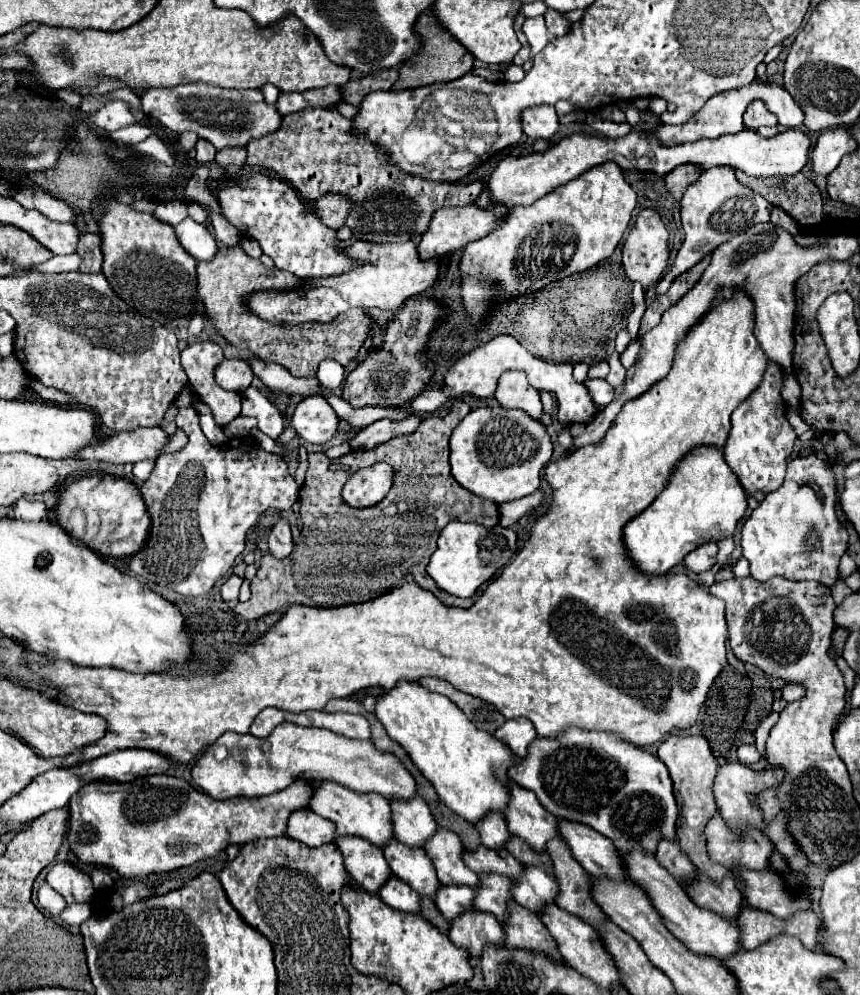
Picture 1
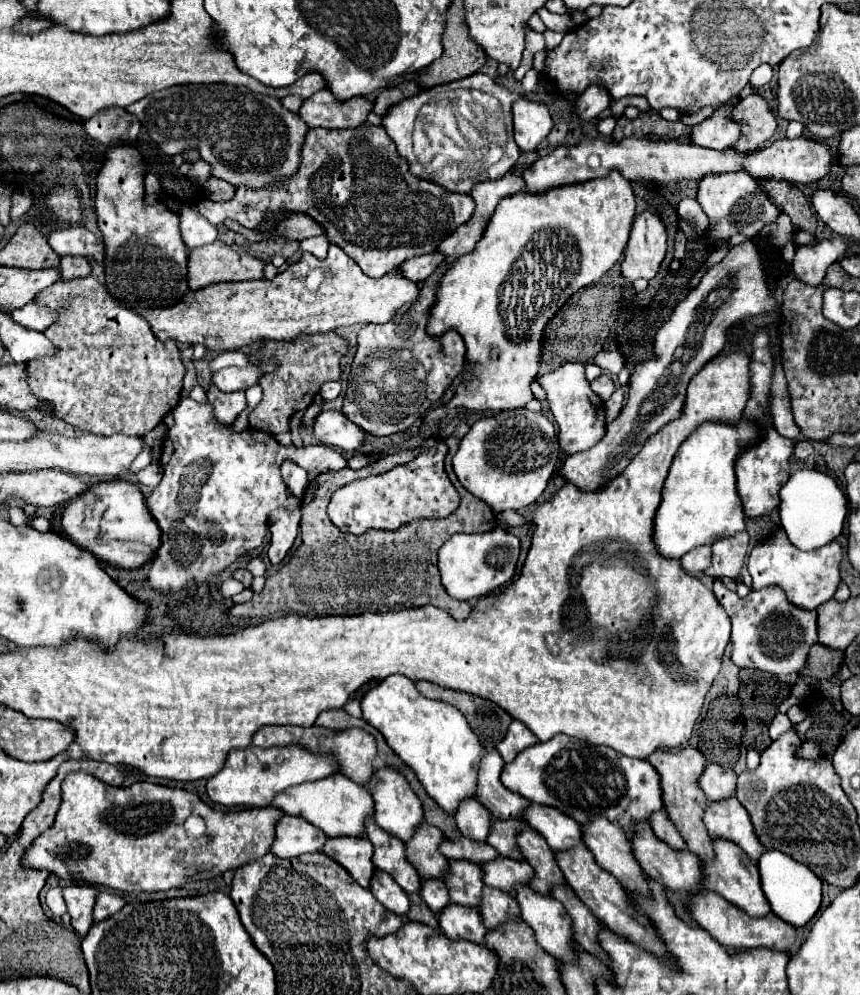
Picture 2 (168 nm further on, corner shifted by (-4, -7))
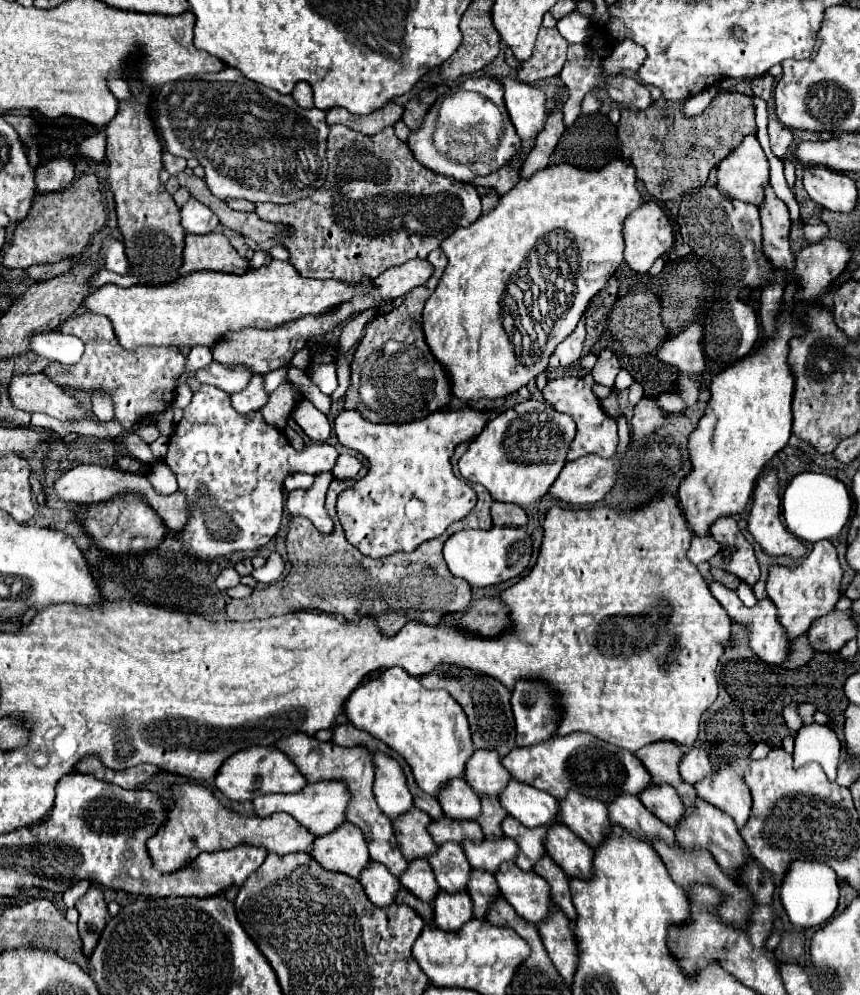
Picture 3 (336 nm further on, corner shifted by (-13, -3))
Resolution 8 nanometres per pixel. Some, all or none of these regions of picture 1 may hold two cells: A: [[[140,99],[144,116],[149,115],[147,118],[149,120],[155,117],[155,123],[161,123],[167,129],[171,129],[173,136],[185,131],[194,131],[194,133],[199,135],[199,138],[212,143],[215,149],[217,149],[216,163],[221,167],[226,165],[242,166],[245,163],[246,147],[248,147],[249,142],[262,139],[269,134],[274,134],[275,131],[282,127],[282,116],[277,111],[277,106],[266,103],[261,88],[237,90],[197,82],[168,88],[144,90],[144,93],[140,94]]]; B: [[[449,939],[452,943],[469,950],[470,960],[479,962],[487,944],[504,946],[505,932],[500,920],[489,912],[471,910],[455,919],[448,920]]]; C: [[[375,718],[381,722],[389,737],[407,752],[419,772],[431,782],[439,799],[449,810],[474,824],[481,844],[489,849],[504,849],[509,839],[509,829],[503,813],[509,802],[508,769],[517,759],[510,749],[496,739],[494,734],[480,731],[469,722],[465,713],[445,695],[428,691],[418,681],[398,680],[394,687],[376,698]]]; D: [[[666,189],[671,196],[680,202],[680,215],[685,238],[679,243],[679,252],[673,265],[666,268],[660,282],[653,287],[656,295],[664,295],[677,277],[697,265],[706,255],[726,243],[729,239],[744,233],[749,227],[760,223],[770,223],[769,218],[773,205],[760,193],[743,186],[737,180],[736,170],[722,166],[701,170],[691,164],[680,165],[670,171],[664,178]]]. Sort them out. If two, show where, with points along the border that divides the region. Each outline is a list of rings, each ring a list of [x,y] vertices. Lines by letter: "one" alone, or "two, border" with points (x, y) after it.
A: two, border (245, 148), (228, 148), (217, 152)
B: one
C: two, border (502, 813), (498, 810), (490, 810), (474, 824)
D: two, border (701, 170), (684, 191), (679, 199), (680, 201)

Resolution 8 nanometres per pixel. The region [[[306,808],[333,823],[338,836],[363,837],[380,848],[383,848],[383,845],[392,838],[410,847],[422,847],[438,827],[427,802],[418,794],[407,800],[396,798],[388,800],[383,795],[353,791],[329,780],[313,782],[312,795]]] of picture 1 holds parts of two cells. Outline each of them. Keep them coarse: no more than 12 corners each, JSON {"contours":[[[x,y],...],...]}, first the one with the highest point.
{"contours":[[[329,780],[306,808],[338,836],[380,848],[394,838],[390,803]],[[420,795],[389,803],[394,838],[422,847],[437,830]]]}

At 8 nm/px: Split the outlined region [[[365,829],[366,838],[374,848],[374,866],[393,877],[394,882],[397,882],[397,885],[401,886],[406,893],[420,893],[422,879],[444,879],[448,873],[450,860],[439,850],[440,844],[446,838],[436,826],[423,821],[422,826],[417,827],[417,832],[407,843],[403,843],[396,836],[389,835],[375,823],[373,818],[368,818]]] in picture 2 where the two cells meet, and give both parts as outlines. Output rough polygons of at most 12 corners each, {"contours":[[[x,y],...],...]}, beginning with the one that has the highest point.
{"contours":[[[368,818],[366,838],[376,869],[406,893],[420,893],[422,877],[406,843]],[[423,821],[406,843],[422,879],[444,879],[441,830]]]}

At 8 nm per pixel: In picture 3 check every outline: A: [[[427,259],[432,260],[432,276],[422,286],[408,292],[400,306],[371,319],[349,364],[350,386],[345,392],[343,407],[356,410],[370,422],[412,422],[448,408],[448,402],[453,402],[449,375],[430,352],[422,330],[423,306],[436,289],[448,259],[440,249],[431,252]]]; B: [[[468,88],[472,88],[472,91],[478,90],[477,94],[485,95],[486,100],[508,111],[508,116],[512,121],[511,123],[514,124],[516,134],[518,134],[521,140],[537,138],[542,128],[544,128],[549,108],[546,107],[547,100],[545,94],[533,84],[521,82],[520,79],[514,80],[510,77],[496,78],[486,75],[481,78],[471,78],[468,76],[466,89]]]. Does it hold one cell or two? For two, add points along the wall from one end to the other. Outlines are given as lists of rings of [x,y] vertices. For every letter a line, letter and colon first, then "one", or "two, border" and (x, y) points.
A: one
B: two, border (498, 78), (502, 88), (502, 99), (505, 108)

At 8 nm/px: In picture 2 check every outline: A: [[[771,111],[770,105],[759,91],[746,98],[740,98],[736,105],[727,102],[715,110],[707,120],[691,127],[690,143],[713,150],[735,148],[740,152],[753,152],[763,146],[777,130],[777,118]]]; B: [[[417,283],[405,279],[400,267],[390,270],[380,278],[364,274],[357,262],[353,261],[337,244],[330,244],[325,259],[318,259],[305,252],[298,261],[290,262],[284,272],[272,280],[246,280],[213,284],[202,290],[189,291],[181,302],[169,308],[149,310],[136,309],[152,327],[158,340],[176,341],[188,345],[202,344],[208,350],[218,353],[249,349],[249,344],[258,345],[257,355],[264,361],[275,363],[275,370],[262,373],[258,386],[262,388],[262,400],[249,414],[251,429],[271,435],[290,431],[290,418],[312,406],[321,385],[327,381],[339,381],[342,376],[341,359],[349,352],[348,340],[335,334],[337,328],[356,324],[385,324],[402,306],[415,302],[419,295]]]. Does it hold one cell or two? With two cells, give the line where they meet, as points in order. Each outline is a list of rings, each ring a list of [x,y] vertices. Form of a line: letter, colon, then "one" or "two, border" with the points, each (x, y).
A: two, border (736, 105), (732, 111), (732, 117), (740, 125), (740, 131), (739, 137), (732, 147)
B: two, border (334, 331), (305, 333), (292, 340), (273, 340), (268, 338), (257, 344)

